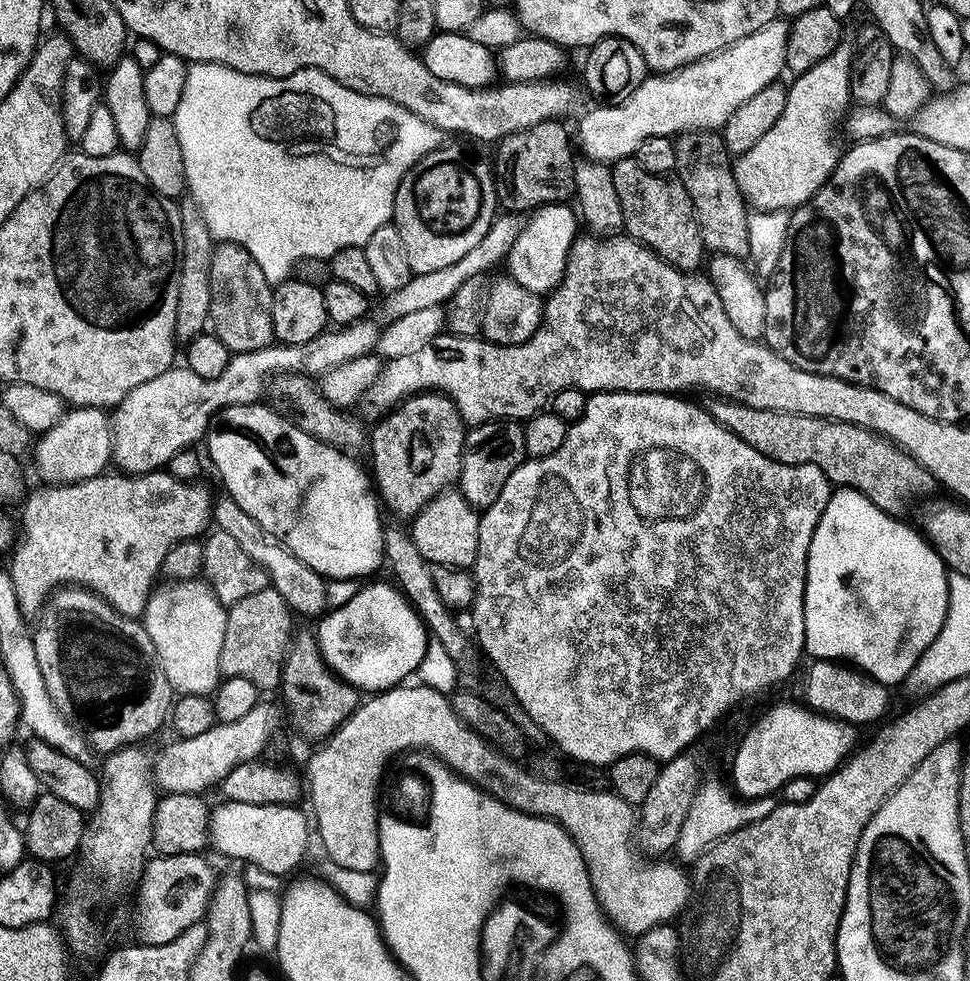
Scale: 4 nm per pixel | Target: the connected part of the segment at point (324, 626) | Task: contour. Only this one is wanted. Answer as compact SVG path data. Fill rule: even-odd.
M385 579L386 581L375 580L368 582L373 582L373 584L365 583L360 586L357 593L354 594L354 598L350 598L345 605L338 605L325 611L319 617L320 625L314 628L316 645L320 647L320 657L324 660L324 665L340 679L345 680L346 683L364 694L387 692L389 688L403 685L404 676L411 677L415 673L416 667L422 662L430 637L423 620L417 615L416 609L395 583L389 582L387 579Z

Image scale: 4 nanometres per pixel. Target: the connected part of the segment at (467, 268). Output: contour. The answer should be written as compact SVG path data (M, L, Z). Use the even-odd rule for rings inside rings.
M497 215L492 221L490 230L486 230L482 242L478 242L478 246L474 246L474 250L470 250L470 254L458 258L458 262L454 262L454 266L446 266L446 270L430 270L430 274L414 274L410 278L410 282L406 282L406 286L402 286L402 290L387 293L383 297L385 317L388 320L397 320L402 318L402 314L414 314L414 310L428 310L445 305L470 278L488 274L488 271L499 260L501 263L507 257L510 246L514 244L514 238L520 233L521 227L522 220L519 215Z

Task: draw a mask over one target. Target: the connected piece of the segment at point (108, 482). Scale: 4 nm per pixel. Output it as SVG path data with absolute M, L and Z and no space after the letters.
M167 470L108 475L101 474L73 484L40 486L44 488L36 488L33 492L31 489L25 495L22 501L24 513L20 520L18 518L18 543L11 553L12 565L6 568L8 577L14 582L20 613L25 618L35 617L44 607L45 600L61 586L88 588L123 616L143 617L154 588L152 579L161 575L166 550L183 540L197 539L209 527L214 496L200 482L179 480Z

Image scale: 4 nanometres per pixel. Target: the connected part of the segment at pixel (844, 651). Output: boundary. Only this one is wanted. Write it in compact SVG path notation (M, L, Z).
M837 487L814 530L806 566L805 653L817 660L847 662L885 686L912 676L918 658L942 630L948 609L948 568L928 540L904 522L874 506L858 490Z

